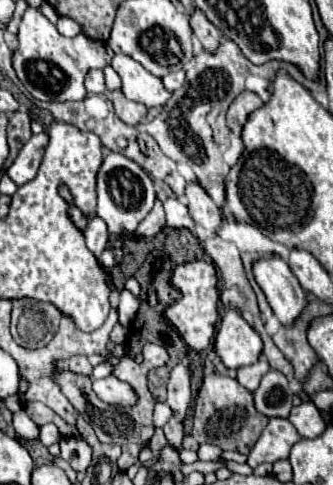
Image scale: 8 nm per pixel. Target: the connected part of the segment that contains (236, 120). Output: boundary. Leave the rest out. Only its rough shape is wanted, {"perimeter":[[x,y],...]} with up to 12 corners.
{"perimeter":[[242,91],[226,113],[234,135],[242,133],[248,115],[262,105],[256,93]]}

